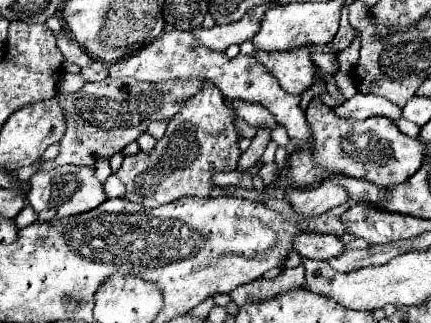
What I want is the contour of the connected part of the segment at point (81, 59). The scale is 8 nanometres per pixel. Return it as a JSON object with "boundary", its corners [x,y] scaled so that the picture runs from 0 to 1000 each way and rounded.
{"boundary":[[[155,102],[132,108],[132,146],[137,146],[137,158],[146,164],[146,176],[151,176],[155,189],[174,195],[183,214],[211,201],[211,176],[206,176],[174,127],[165,127]]]}

